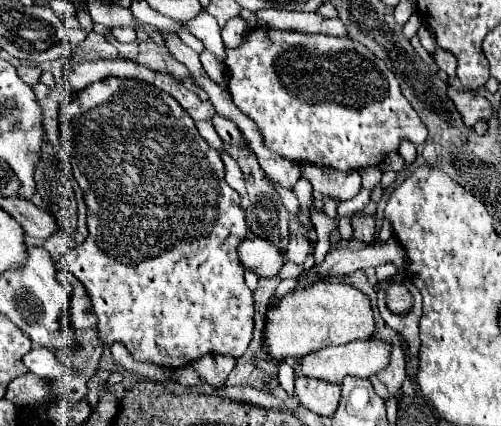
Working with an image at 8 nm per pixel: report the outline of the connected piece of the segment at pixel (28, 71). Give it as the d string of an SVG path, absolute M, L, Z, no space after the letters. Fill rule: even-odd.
M22 65L18 67L18 75L22 77L24 83L28 83L30 87L40 83L40 77L42 77L42 71L38 67L32 67L32 65Z

